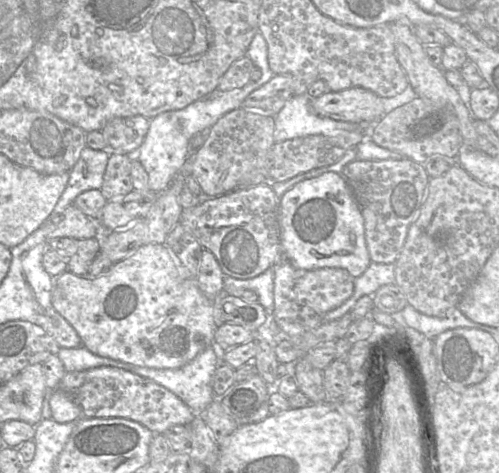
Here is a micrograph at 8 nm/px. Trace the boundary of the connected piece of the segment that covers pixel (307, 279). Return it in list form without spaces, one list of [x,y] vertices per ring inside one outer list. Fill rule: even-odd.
[[[320,268],[308,271],[299,278],[295,293],[299,302],[323,316],[352,296],[354,280],[344,269]]]

